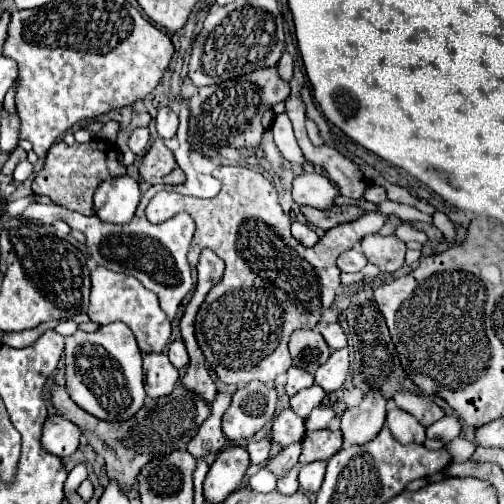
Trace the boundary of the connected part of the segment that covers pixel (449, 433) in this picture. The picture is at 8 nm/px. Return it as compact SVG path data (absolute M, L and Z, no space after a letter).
M444 416L442 420L438 420L438 422L434 422L432 426L426 428L428 438L438 438L444 444L458 438L458 434L460 434L460 422L458 422L456 416Z

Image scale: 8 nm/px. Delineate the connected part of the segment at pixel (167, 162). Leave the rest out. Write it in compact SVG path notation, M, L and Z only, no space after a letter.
M156 138L140 162L140 176L148 184L160 184L166 174L176 168L174 154L162 144L162 138Z

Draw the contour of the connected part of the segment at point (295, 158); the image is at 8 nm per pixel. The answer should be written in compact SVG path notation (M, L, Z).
M282 112L282 114L276 114L274 122L272 122L272 134L274 134L274 142L278 146L278 150L282 152L282 156L290 162L298 162L302 164L304 162L304 156L298 148L298 142L294 138L294 130L292 130L292 124L288 120L288 116Z

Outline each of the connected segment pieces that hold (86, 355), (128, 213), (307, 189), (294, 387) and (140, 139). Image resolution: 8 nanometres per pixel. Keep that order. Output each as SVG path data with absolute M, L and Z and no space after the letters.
M112 322L96 332L74 332L66 338L66 392L88 414L106 420L122 422L132 418L146 400L142 354L136 338L126 324Z
M128 174L104 180L104 184L100 184L94 194L94 212L104 222L126 224L132 220L140 196L142 192L138 180Z
M310 172L310 174L300 174L292 182L292 198L300 206L312 206L318 210L326 210L336 206L336 198L340 196L338 188L322 174Z
M292 366L292 368L288 370L288 382L286 382L286 392L288 392L288 396L298 394L300 390L310 388L312 384L314 384L312 374L308 374L306 370L300 370L300 368L296 368L296 366Z
M136 128L130 138L128 138L128 148L134 152L134 154L140 154L148 144L148 130L146 128Z

